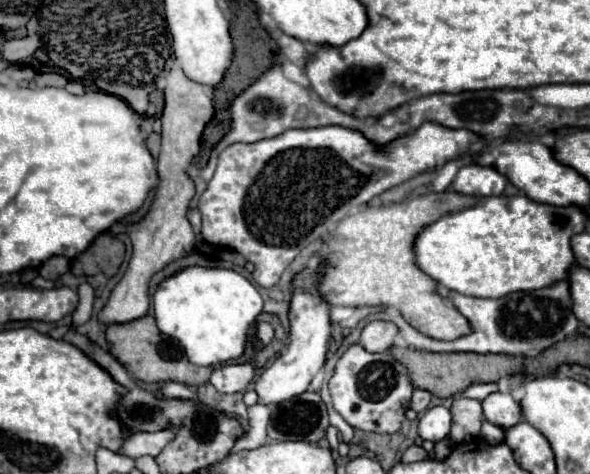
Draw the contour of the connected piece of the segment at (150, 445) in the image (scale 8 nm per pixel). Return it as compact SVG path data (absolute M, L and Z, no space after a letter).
M169 426L167 430L155 432L155 434L147 434L147 432L139 432L139 434L131 434L127 436L127 440L123 442L123 446L119 448L117 454L129 456L129 458L139 458L139 456L157 456L163 446L175 437L178 428L176 426Z

